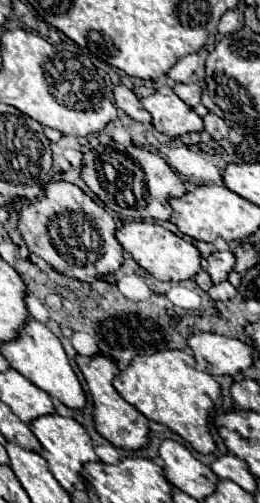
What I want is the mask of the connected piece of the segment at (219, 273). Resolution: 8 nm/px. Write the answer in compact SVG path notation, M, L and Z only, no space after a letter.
M229 250L227 252L213 252L207 260L203 260L203 268L211 274L211 280L215 284L227 280L233 266L235 266L235 254Z

